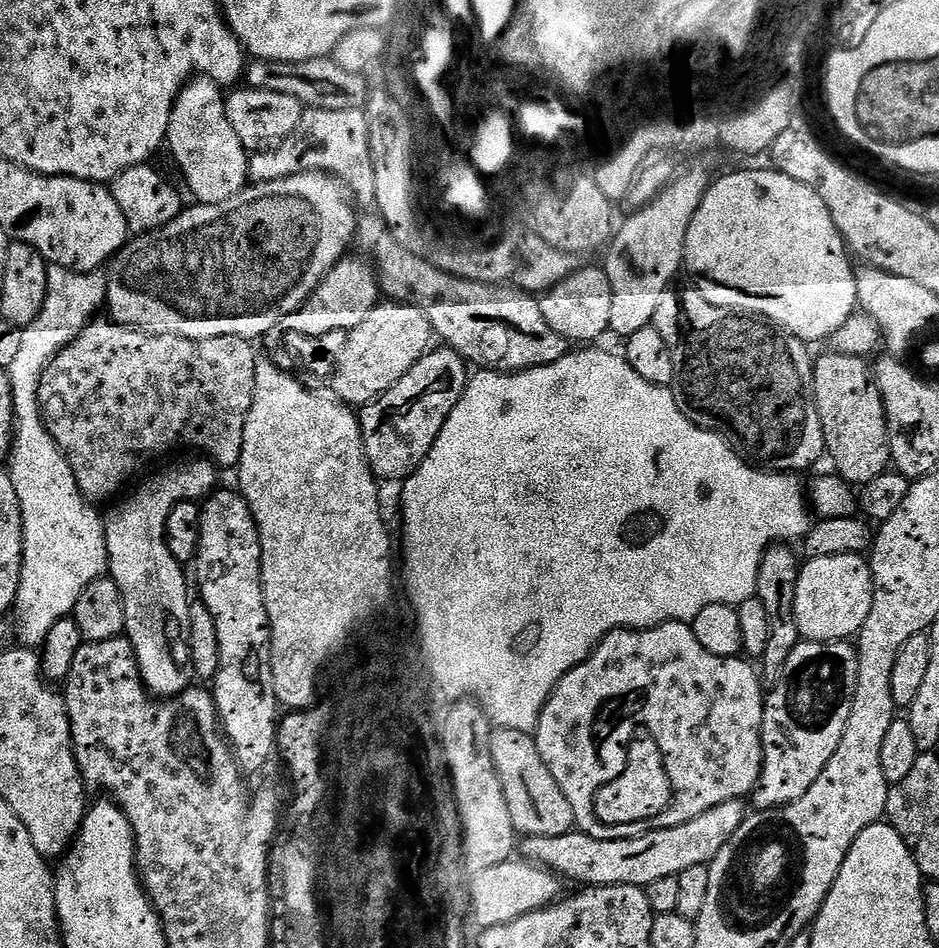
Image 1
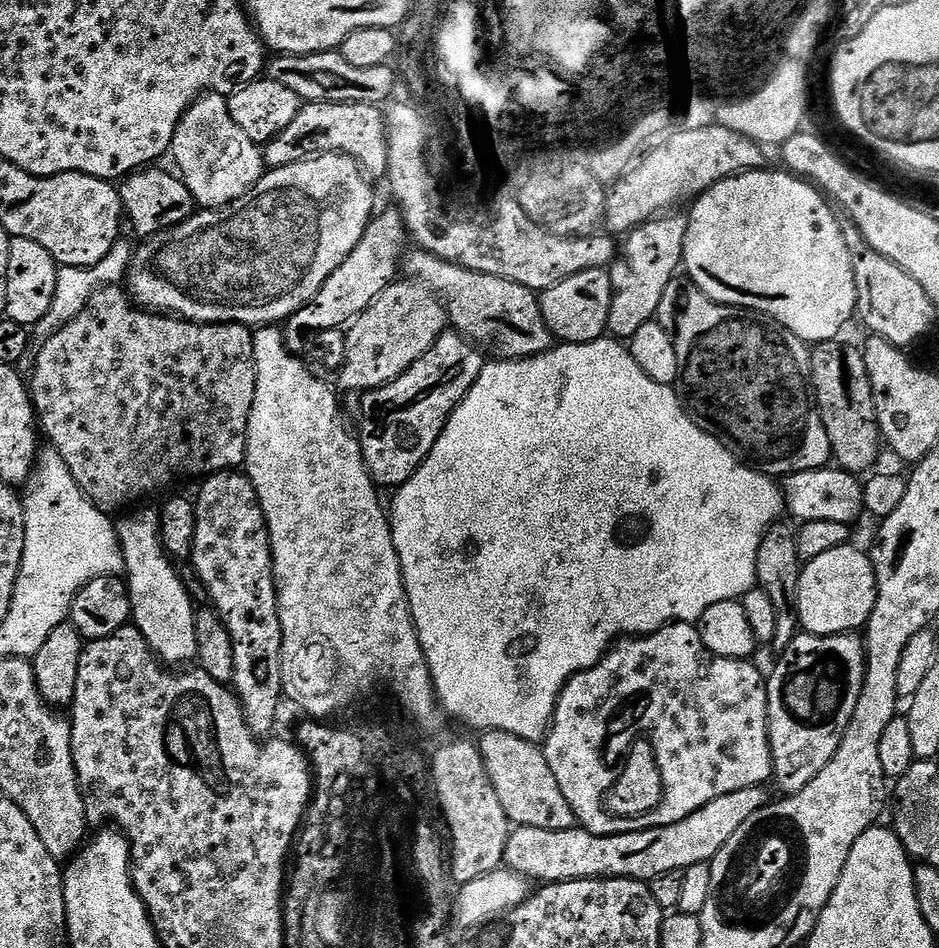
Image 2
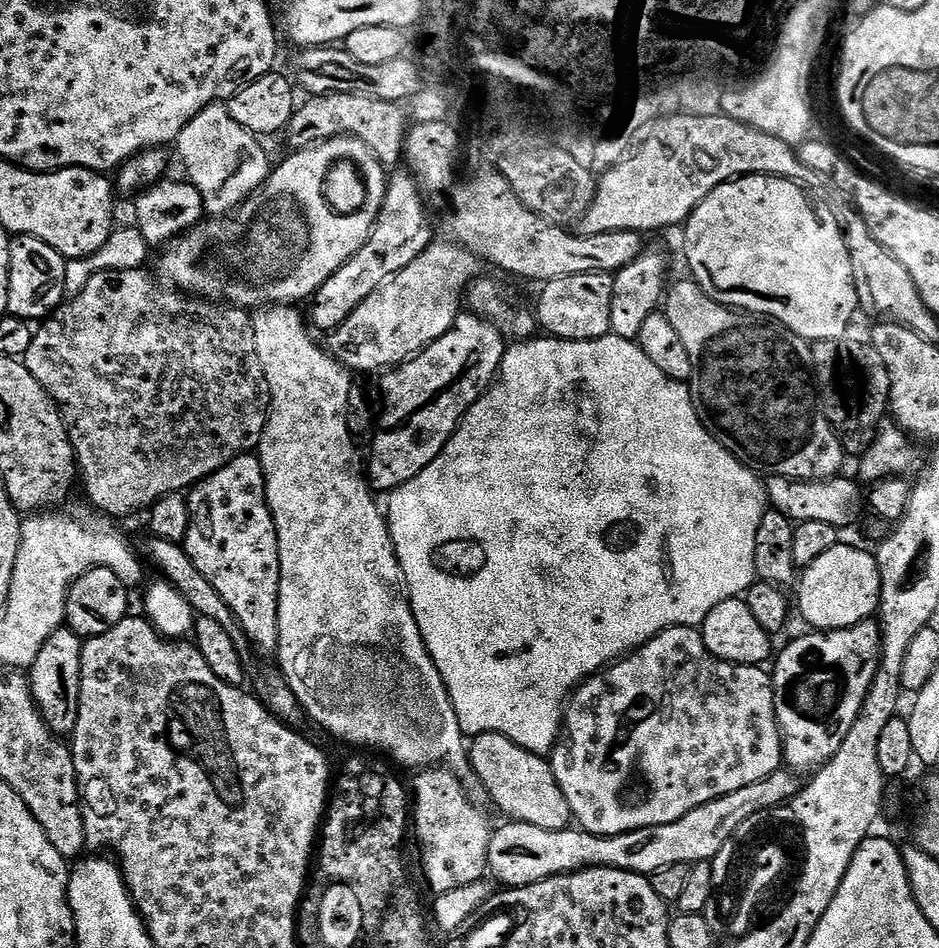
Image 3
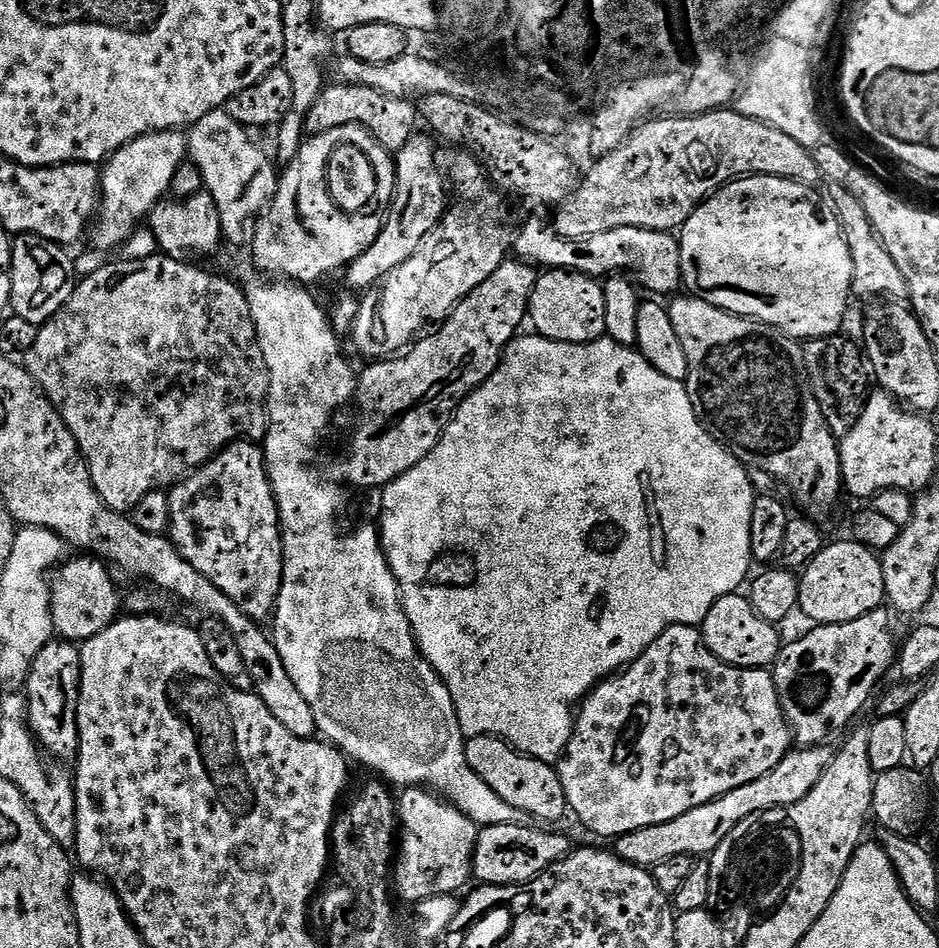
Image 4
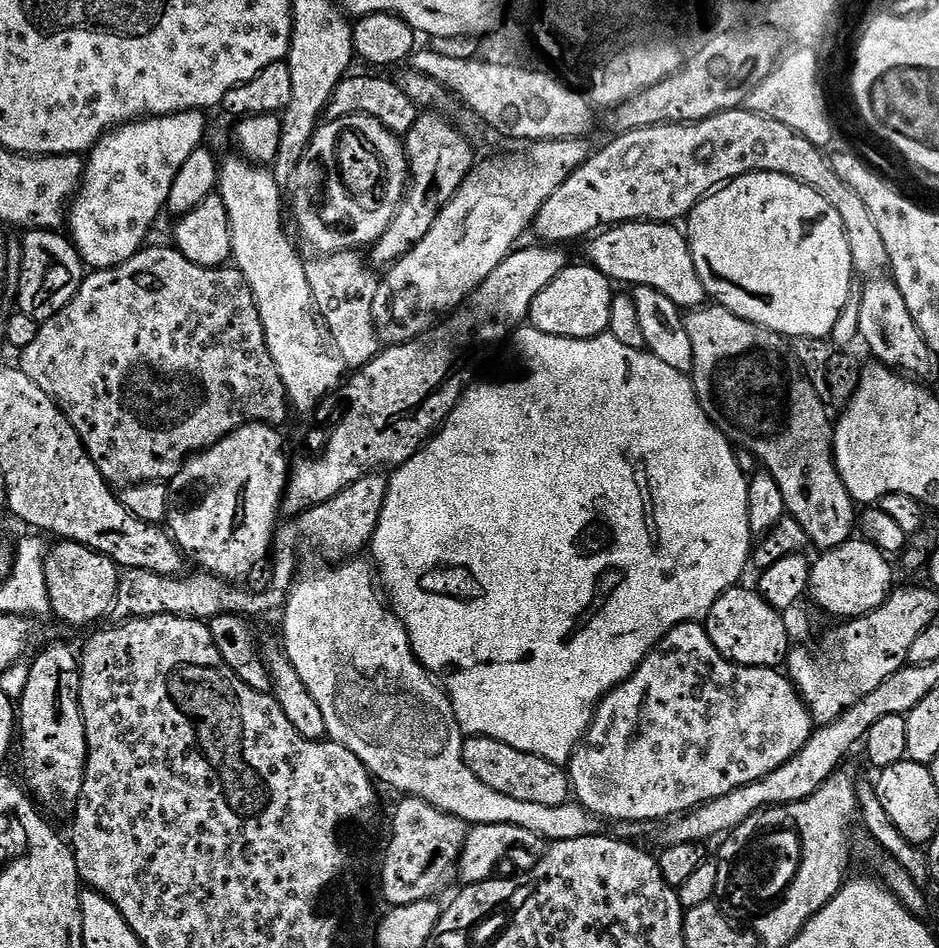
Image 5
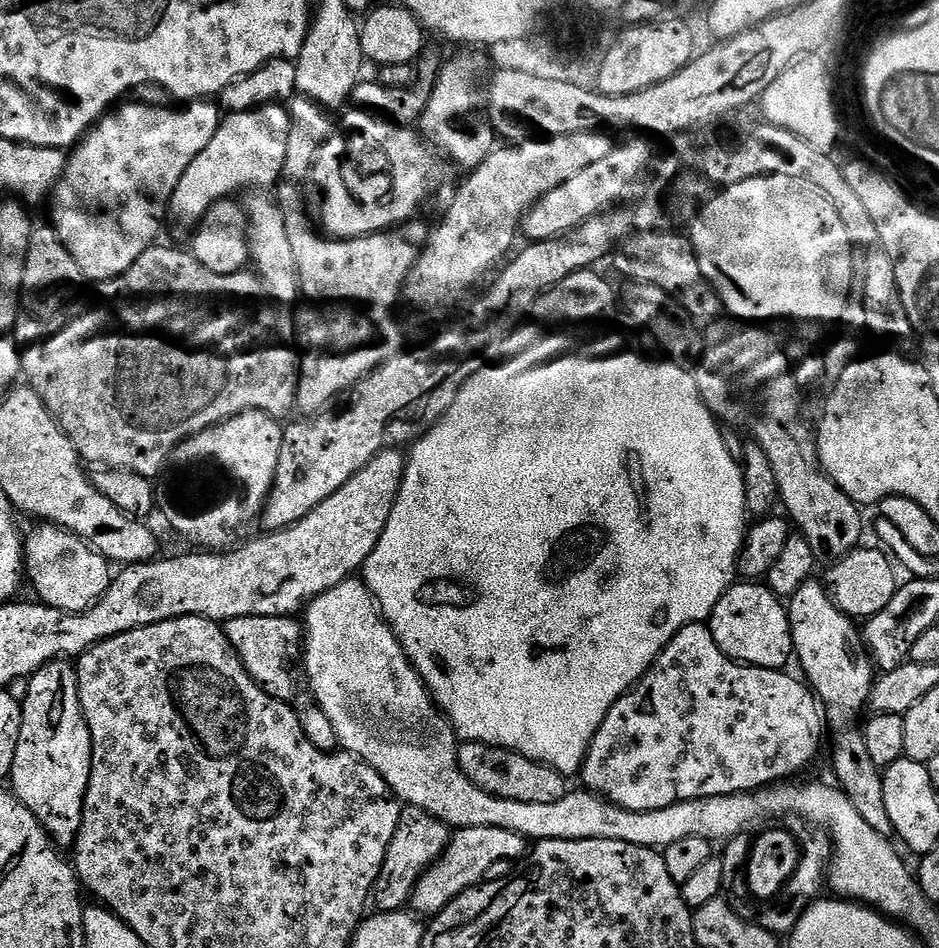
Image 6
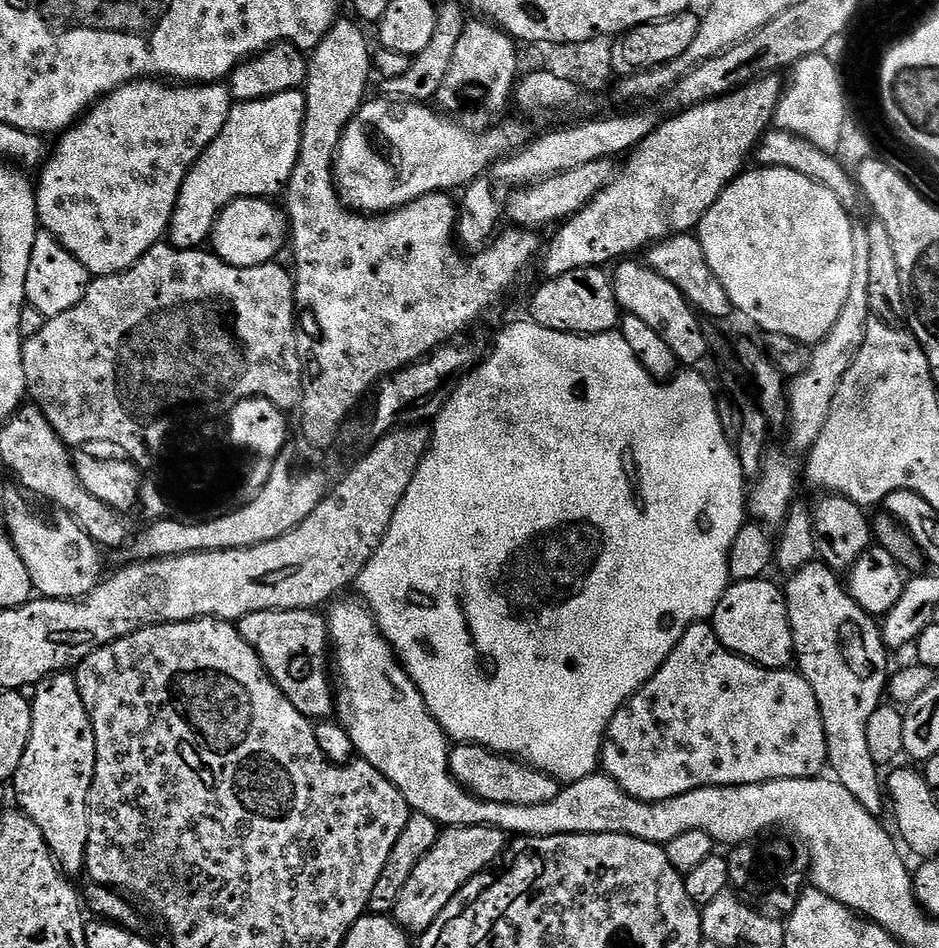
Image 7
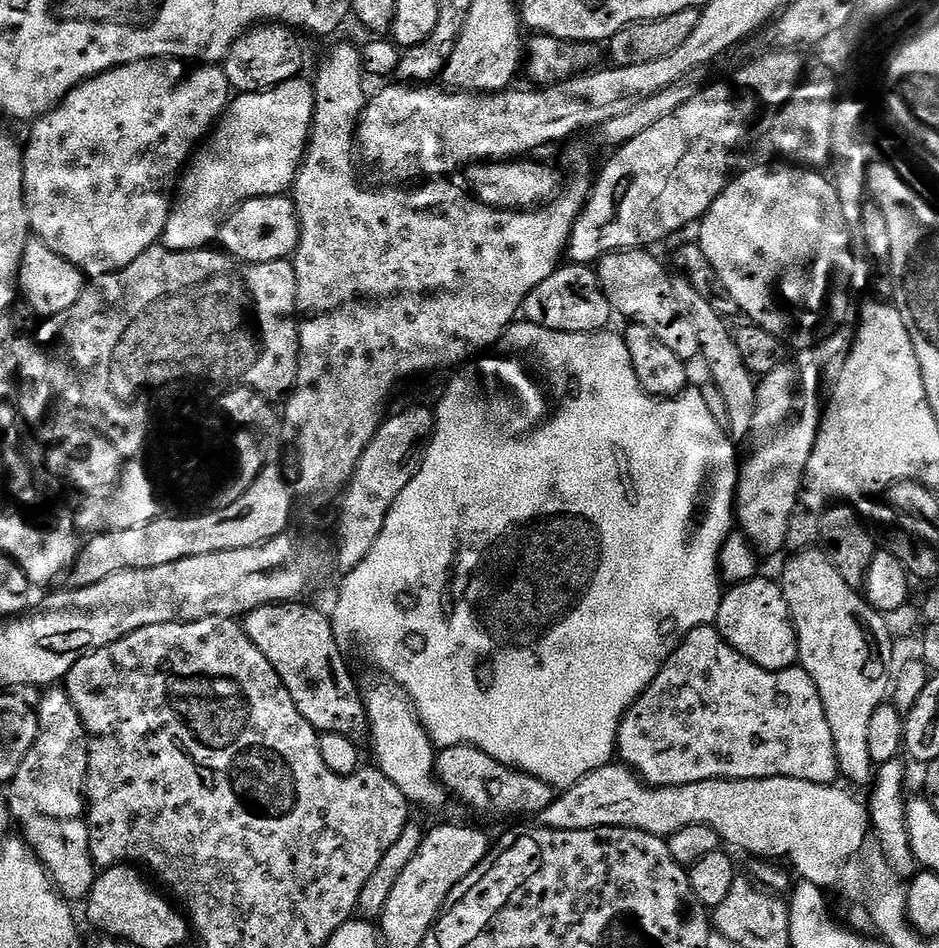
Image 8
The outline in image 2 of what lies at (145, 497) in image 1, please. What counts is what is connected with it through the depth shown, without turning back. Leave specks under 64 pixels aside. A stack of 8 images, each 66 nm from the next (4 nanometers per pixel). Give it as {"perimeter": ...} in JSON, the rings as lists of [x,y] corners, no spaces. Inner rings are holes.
{"perimeter":[[[155,507],[144,508],[141,512],[129,511],[124,521],[119,521],[116,536],[120,540],[120,549],[124,559],[123,575],[128,585],[128,597],[132,603],[131,623],[140,631],[142,638],[146,640],[152,652],[165,665],[184,666],[187,660],[196,660],[196,613],[192,608],[194,598],[188,593],[185,581],[180,581],[176,573],[177,565],[166,555],[162,542],[160,541],[160,514]]]}

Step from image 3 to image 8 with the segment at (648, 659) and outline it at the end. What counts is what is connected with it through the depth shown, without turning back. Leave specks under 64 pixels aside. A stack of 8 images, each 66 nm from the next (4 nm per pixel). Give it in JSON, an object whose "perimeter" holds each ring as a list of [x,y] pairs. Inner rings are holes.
{"perimeter":[[[715,627],[695,628],[684,636],[684,642],[674,650],[674,654],[656,675],[656,681],[645,690],[630,706],[627,714],[620,719],[620,729],[616,735],[616,750],[619,759],[647,785],[654,788],[673,788],[707,780],[761,780],[762,778],[798,778],[815,784],[832,784],[837,779],[840,767],[834,754],[834,734],[830,734],[830,722],[826,722],[826,710],[814,682],[806,670],[793,666],[781,672],[767,672],[742,654],[738,654],[716,631]]]}

